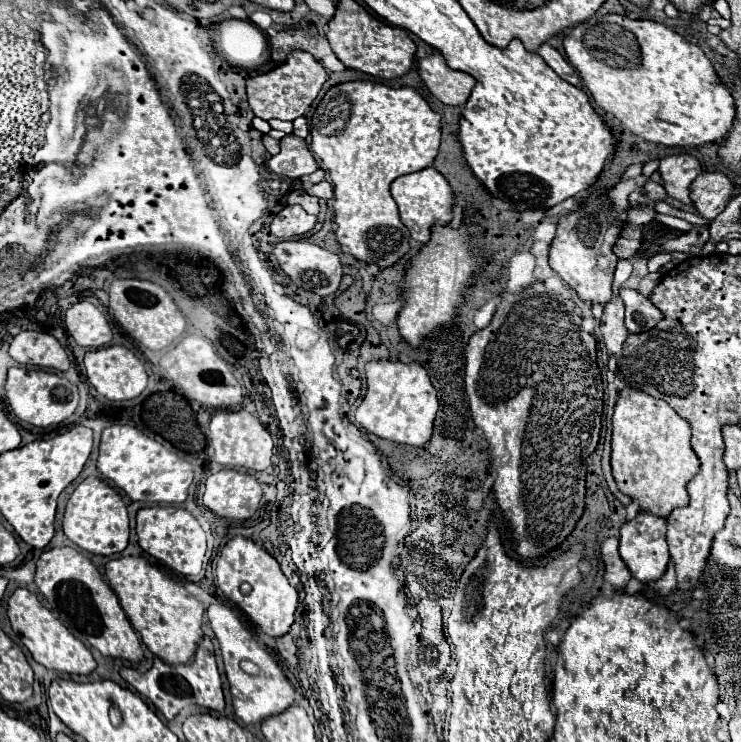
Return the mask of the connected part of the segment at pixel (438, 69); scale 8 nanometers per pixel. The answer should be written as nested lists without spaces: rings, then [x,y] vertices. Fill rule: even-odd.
[[[440,53],[418,61],[418,75],[424,81],[426,89],[444,105],[464,105],[472,87],[476,85],[474,77],[450,69]]]

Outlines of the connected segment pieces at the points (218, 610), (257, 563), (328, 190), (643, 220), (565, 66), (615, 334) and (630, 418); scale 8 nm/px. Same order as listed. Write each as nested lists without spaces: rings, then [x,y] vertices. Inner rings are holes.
[[[212,603],[206,613],[208,613],[208,619],[210,619],[210,627],[214,629],[216,639],[220,643],[224,669],[226,669],[226,677],[228,677],[228,683],[230,683],[234,713],[244,723],[256,723],[256,721],[264,721],[266,717],[278,715],[284,709],[288,709],[294,703],[294,687],[292,687],[292,683],[286,679],[284,671],[272,659],[272,655],[254,641],[254,637],[240,623],[240,619],[230,609],[230,605]],[[244,661],[246,661],[246,665],[252,667],[252,671],[256,671],[256,675],[248,675],[246,673]]]
[[[242,535],[232,537],[218,555],[216,581],[224,597],[238,605],[270,637],[282,637],[290,631],[298,605],[298,591],[288,583],[278,561],[266,549]]]
[[[322,181],[322,183],[316,183],[312,187],[308,187],[308,193],[314,195],[314,197],[320,197],[320,199],[326,199],[330,201],[334,195],[332,195],[332,185],[328,181]]]
[[[632,207],[628,211],[628,223],[630,225],[646,225],[654,217],[656,217],[656,211],[654,209],[636,209],[636,207]]]
[[[542,43],[536,53],[538,53],[538,55],[544,59],[544,63],[546,63],[550,69],[554,69],[564,81],[568,81],[568,83],[572,83],[572,85],[580,85],[578,73],[572,69],[572,65],[570,65],[552,45]]]
[[[614,299],[610,305],[604,307],[604,313],[600,317],[600,333],[604,337],[608,353],[620,357],[622,355],[622,345],[628,337],[628,331],[624,327],[622,299]]]
[[[624,387],[618,395],[614,417],[612,417],[612,473],[618,489],[630,499],[638,499],[640,507],[658,515],[668,517],[672,507],[682,507],[688,503],[686,481],[698,473],[700,461],[690,447],[690,425],[678,413],[666,405],[666,401],[656,399],[644,391]]]

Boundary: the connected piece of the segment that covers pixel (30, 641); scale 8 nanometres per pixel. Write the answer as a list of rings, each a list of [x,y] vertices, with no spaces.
[[[16,589],[14,595],[8,599],[8,619],[12,623],[14,633],[32,653],[34,661],[38,661],[46,669],[56,669],[62,673],[76,673],[76,675],[90,675],[96,669],[96,661],[90,649],[82,641],[78,641],[28,589]]]

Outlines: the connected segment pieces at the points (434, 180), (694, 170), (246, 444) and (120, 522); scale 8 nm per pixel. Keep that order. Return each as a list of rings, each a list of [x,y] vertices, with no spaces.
[[[426,167],[422,171],[402,175],[392,183],[392,197],[398,203],[400,209],[400,219],[408,227],[412,239],[420,243],[430,241],[432,227],[438,225],[448,225],[452,221],[452,207],[454,207],[454,195],[450,183],[444,179],[442,173],[438,173],[434,167]]]
[[[676,153],[670,157],[664,157],[660,161],[660,175],[664,181],[664,189],[668,191],[670,197],[692,205],[688,197],[688,187],[690,183],[702,173],[702,167],[694,155],[688,153]]]
[[[216,411],[210,421],[210,441],[214,447],[214,457],[220,465],[232,469],[248,469],[248,471],[264,471],[270,465],[274,441],[270,431],[248,411]]]
[[[86,477],[70,495],[64,513],[64,533],[80,549],[94,555],[114,555],[128,545],[128,511],[122,497],[102,479]]]

